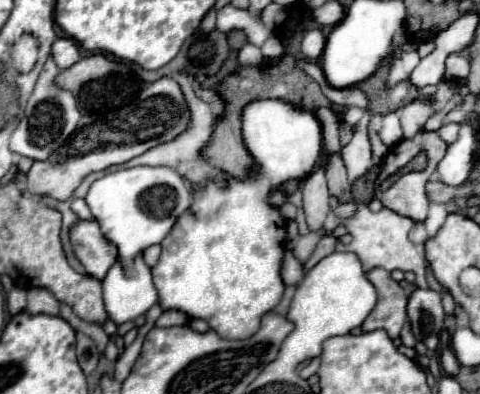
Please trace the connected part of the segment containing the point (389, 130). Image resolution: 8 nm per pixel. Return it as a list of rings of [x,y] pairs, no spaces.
[[[385,116],[385,126],[383,126],[383,132],[381,132],[381,140],[385,146],[395,146],[403,136],[401,136],[401,128],[399,128],[399,122],[397,122],[397,116]]]

